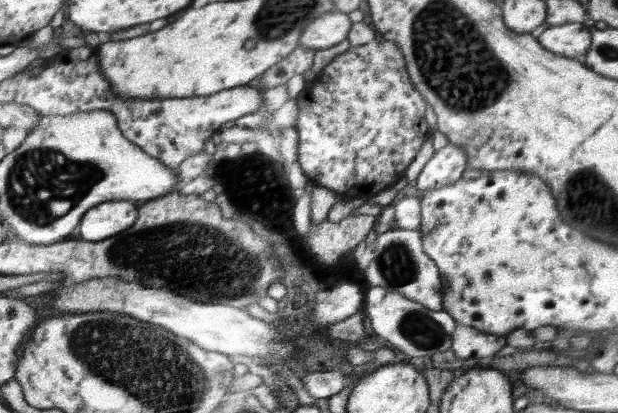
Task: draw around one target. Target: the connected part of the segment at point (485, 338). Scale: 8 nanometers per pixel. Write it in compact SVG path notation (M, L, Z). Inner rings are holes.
M462 324L455 325L451 348L458 358L492 356L504 346L506 346L506 335L498 336L488 332L480 332Z

